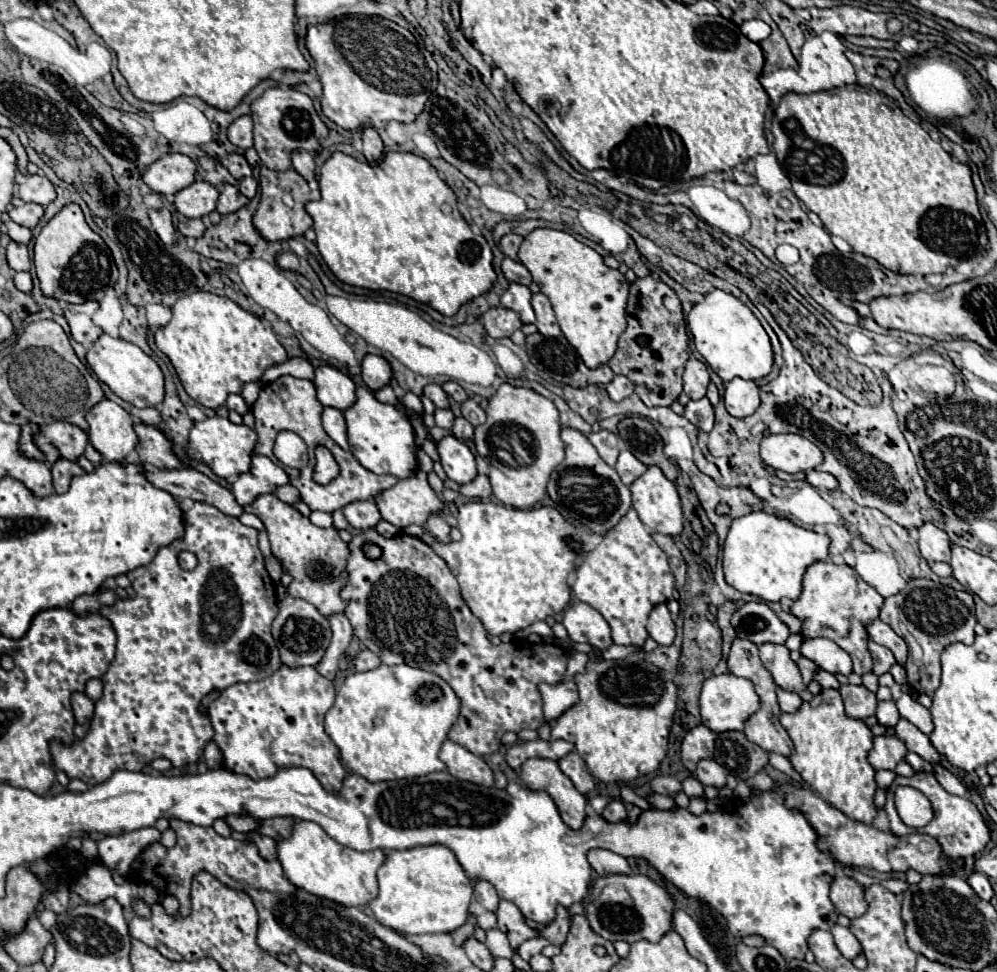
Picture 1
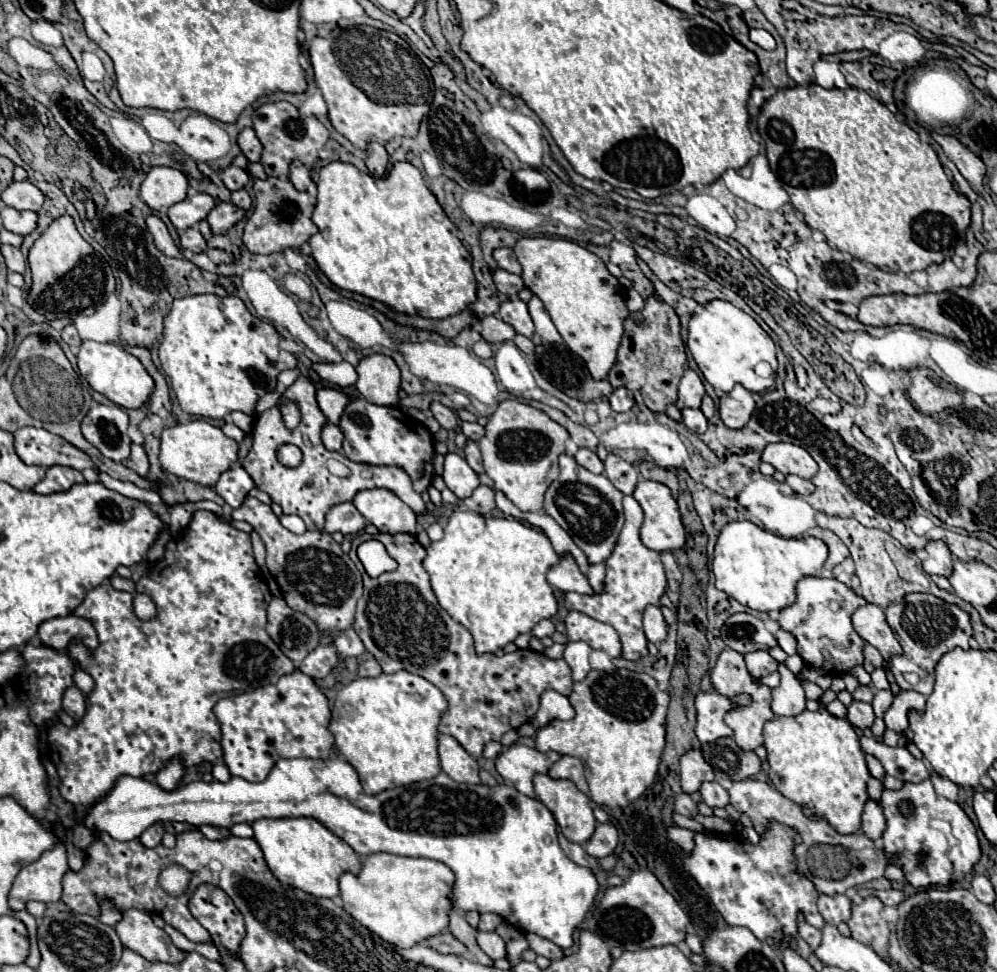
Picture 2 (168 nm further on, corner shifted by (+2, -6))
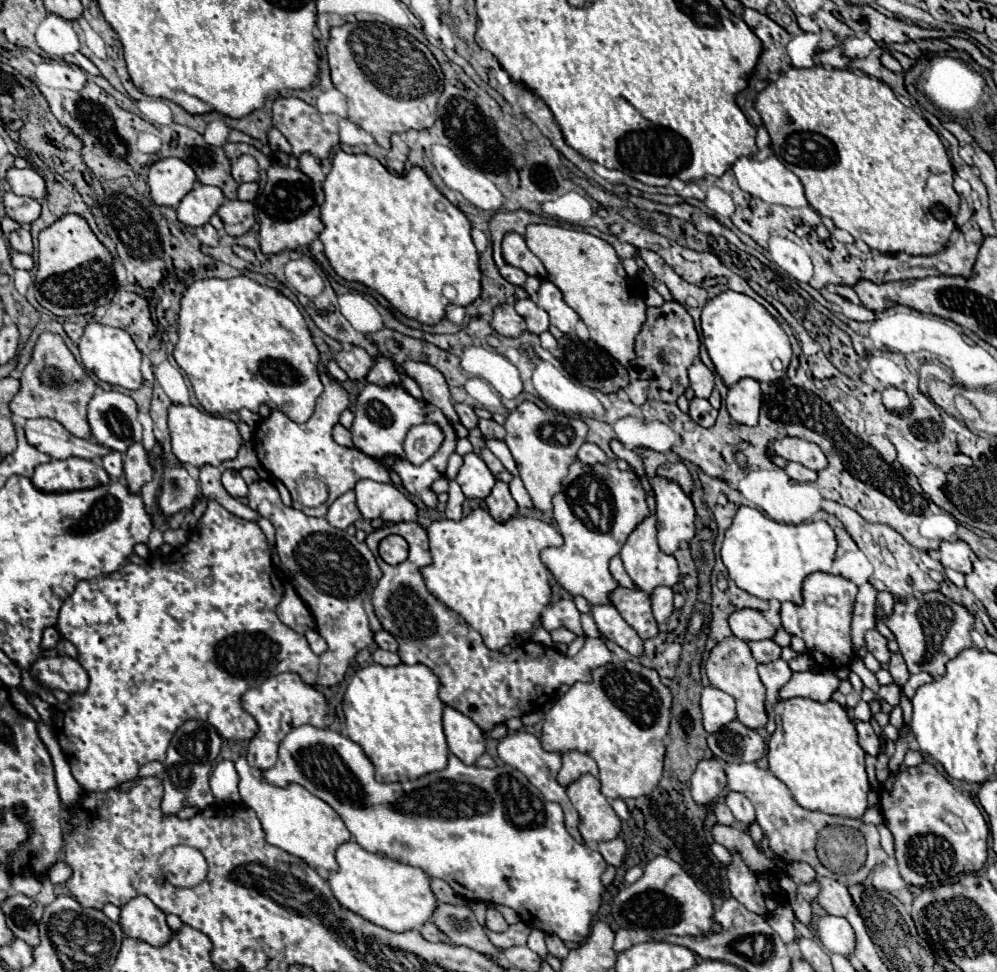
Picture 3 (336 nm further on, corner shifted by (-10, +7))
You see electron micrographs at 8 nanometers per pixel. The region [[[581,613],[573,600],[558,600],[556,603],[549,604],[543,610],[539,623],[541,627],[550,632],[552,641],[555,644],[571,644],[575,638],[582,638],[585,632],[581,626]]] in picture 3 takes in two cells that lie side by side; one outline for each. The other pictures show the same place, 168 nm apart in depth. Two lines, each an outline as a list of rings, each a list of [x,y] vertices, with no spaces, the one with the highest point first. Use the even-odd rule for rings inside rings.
[[[563,599],[549,604],[543,610],[539,623],[541,623],[541,627],[544,627],[547,632],[552,632],[563,626],[576,634],[576,636],[582,638],[585,636],[585,632],[581,626],[580,615],[581,613],[578,612],[578,608],[576,608],[573,600]]]
[[[563,626],[561,628],[553,630],[550,633],[551,633],[550,636],[552,637],[552,641],[555,644],[563,643],[569,645],[575,640],[575,638],[578,637],[576,636],[576,634],[572,633],[572,631],[567,630],[567,628]]]

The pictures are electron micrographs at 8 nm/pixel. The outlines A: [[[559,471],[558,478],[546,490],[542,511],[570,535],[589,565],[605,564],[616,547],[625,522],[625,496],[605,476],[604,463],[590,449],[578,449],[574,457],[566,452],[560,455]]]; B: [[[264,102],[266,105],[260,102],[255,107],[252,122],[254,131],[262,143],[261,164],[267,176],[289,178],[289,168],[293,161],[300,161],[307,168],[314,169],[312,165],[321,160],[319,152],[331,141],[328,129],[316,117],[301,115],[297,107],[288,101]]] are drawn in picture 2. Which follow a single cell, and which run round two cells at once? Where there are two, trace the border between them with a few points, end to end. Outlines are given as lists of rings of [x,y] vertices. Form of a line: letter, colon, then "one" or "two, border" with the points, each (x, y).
A: two, border (573, 457), (572, 459), (577, 464), (589, 471), (603, 473)
B: one

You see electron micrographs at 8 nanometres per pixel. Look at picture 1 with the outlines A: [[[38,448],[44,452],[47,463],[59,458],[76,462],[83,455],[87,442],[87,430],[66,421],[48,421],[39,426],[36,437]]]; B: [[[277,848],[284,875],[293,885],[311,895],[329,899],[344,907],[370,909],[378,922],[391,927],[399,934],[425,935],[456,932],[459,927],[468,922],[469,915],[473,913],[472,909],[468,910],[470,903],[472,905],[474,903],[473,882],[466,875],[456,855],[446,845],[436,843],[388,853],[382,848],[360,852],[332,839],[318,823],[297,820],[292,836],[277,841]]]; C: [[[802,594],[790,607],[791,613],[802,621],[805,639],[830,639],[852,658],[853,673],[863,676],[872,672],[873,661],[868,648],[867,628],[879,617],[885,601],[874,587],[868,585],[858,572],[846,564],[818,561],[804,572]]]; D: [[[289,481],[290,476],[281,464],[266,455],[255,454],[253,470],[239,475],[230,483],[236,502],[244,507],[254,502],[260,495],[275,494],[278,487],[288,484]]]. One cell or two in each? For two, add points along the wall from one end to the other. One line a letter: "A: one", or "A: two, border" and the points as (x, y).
A: one
B: two, border (388, 853), (376, 872), (377, 895), (366, 908)
C: one
D: one

